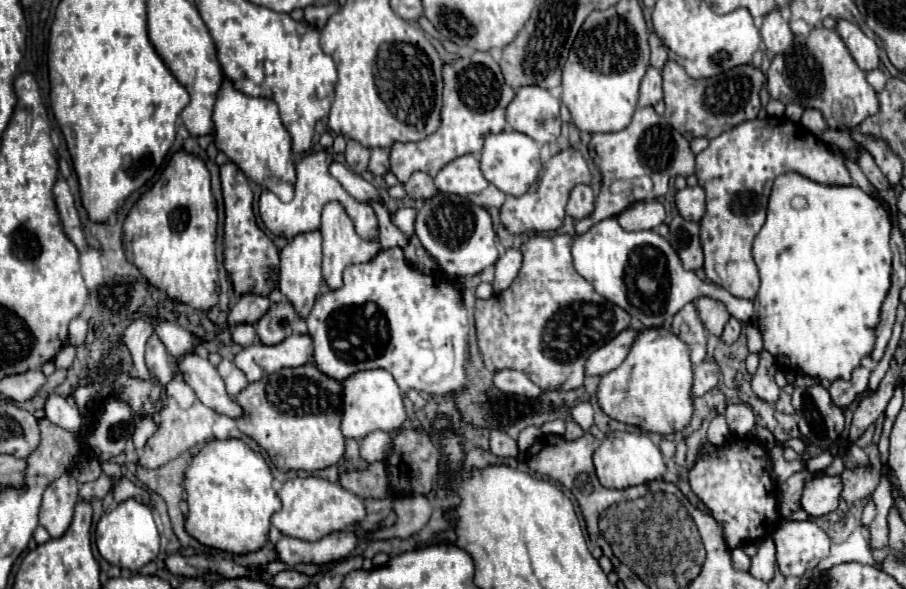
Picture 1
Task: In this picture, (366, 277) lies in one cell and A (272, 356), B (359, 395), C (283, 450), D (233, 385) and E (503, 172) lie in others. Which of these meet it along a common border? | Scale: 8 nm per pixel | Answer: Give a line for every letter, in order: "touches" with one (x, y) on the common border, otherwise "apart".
A: touches (312, 344)
B: touches (380, 368)
C: touches (326, 372)
D: apart
E: apart

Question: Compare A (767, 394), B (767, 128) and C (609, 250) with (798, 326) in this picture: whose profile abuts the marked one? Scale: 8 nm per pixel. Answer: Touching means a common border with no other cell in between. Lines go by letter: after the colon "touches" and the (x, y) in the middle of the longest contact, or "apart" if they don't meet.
A: touches (772, 356)
B: touches (766, 215)
C: touches (752, 311)

